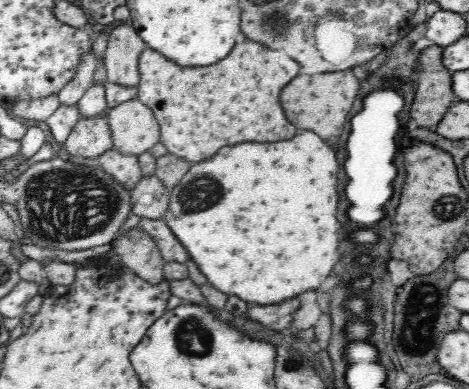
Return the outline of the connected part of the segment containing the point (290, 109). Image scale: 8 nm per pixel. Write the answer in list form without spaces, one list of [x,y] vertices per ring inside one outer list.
[[[352,69],[325,73],[325,75],[297,75],[281,93],[281,105],[287,119],[297,129],[307,129],[325,141],[333,141],[331,137],[339,137],[343,133],[347,115],[357,99],[357,91],[361,88],[360,80]]]

